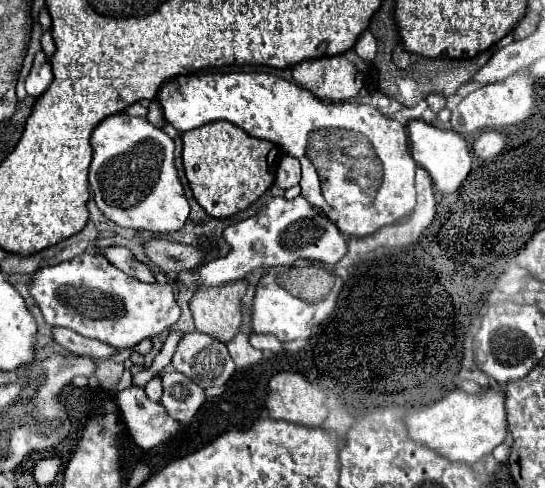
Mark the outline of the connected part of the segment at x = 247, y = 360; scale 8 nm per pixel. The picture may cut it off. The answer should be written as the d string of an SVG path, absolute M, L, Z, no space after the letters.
M238 333L238 335L230 341L228 351L230 351L230 357L232 357L232 361L236 363L238 369L246 369L246 367L250 367L250 365L256 365L256 363L262 359L262 351L250 347L246 333Z

